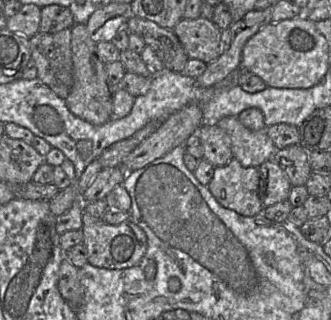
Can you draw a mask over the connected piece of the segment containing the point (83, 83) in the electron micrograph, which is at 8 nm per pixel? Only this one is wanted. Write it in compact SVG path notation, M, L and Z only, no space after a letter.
M85 24L70 28L73 63L73 85L65 99L68 109L77 117L94 125L102 125L112 119L113 88L106 81L104 63L96 53L96 45L90 38Z

